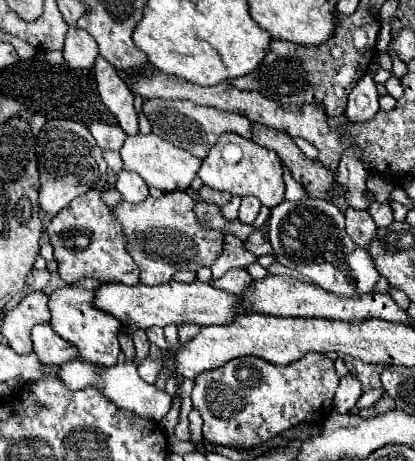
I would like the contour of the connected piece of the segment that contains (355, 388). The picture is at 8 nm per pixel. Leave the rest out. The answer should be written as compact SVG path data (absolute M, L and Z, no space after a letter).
M348 373L340 377L340 385L334 395L334 407L338 409L338 413L348 413L354 409L360 395L362 395L362 383L354 373Z

